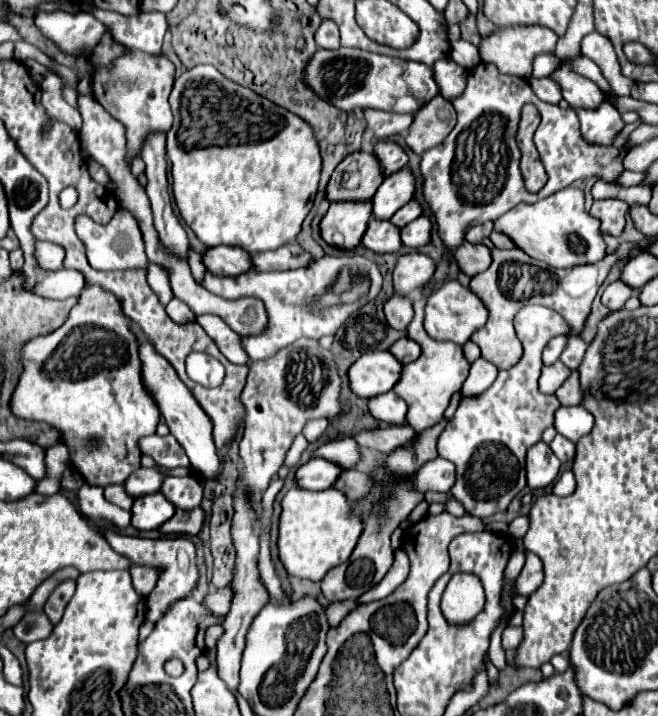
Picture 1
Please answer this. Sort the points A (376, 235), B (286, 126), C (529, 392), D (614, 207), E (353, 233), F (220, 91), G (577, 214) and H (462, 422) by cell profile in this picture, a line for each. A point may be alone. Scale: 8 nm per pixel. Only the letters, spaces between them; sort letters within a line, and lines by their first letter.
A
B F
C H
D
E
G

